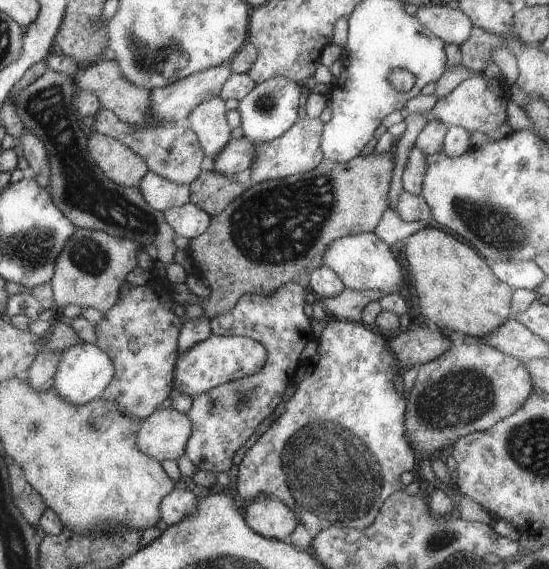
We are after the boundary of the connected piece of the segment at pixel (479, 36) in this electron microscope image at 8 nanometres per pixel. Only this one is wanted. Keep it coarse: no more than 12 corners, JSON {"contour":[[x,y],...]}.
{"contour":[[473,27],[460,45],[462,64],[475,76],[492,62],[492,35]]}

